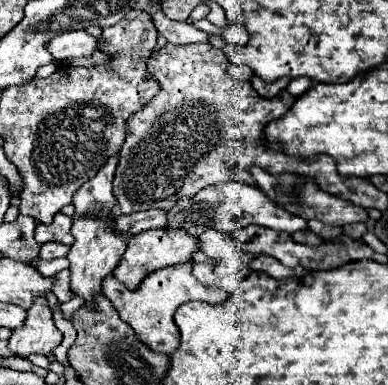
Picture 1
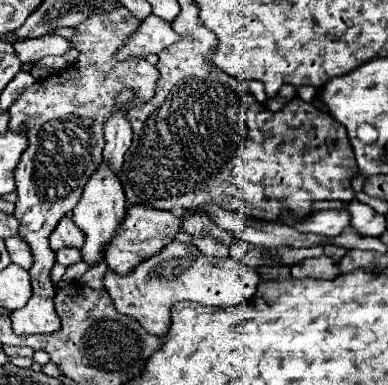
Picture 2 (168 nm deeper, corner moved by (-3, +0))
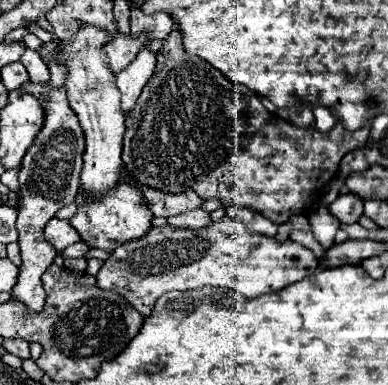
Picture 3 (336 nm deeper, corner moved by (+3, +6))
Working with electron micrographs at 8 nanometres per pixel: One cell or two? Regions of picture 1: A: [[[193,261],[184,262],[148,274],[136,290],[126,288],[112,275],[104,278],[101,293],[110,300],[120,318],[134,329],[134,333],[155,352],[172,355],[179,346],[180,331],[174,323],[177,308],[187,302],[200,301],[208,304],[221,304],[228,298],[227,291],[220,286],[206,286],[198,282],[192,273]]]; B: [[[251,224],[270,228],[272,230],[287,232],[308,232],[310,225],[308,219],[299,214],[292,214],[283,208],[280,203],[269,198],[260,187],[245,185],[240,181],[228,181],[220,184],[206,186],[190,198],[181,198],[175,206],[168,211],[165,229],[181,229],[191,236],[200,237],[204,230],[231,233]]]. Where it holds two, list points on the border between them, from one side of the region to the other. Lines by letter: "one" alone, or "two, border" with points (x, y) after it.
A: one
B: one

